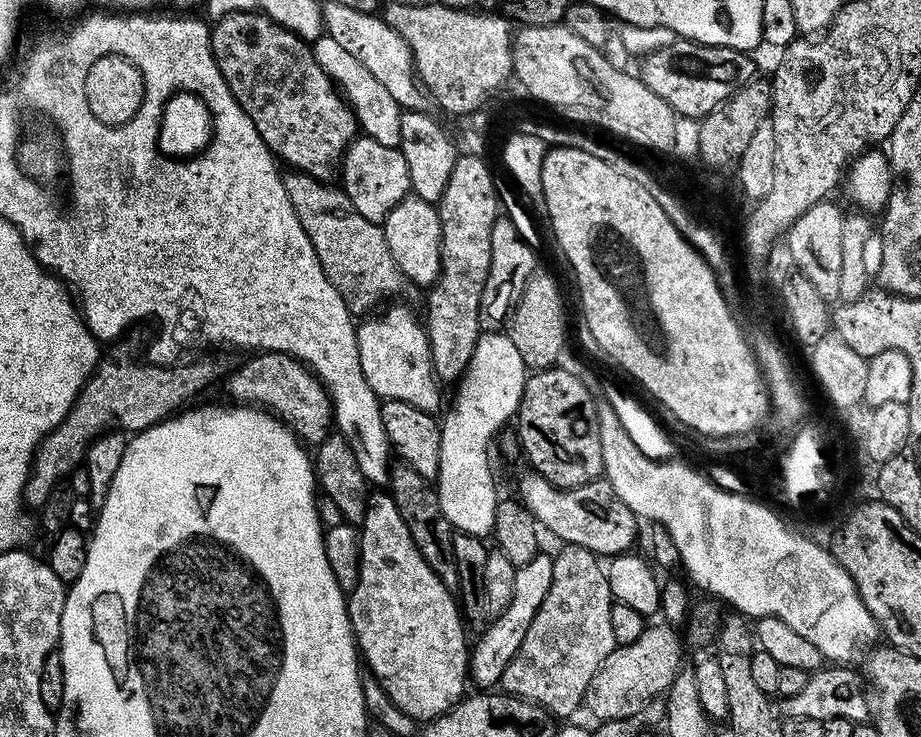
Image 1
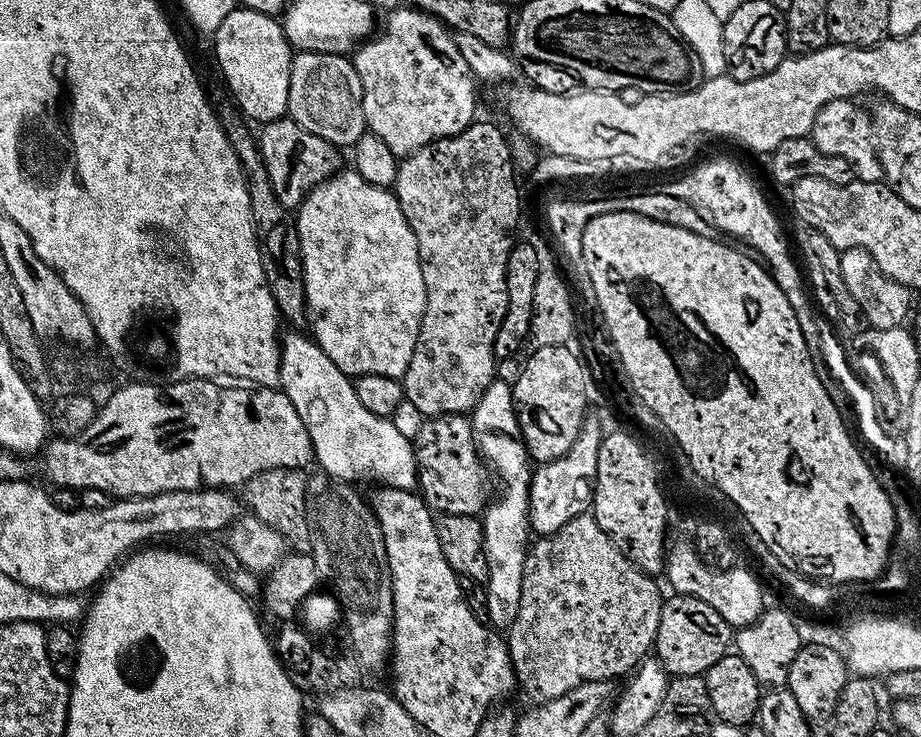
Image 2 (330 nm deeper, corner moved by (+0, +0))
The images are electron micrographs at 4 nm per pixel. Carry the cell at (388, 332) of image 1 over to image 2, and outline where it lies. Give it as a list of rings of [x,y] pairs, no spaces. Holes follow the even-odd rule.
[[[341,170],[330,179],[323,180],[321,184],[308,193],[308,197],[300,203],[295,217],[298,238],[300,239],[300,257],[304,263],[304,293],[308,307],[307,323],[310,328],[312,324],[312,329],[310,329],[312,339],[328,355],[330,362],[334,362],[334,366],[338,366],[338,370],[342,370],[350,378],[365,376],[366,374],[386,374],[387,376],[403,378],[410,366],[414,346],[420,337],[420,327],[426,310],[426,286],[422,282],[418,242],[414,238],[414,230],[410,230],[410,226],[402,214],[402,206],[396,198],[395,191],[379,188],[366,182],[366,178],[359,176],[355,170]]]

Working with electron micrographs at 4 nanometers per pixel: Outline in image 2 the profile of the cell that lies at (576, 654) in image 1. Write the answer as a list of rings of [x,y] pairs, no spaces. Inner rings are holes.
[[[590,514],[570,518],[557,532],[539,537],[524,557],[518,614],[506,632],[519,691],[524,691],[532,704],[541,704],[562,698],[566,690],[574,690],[582,682],[627,677],[653,651],[656,642],[658,618],[664,605],[656,583],[628,561]]]

